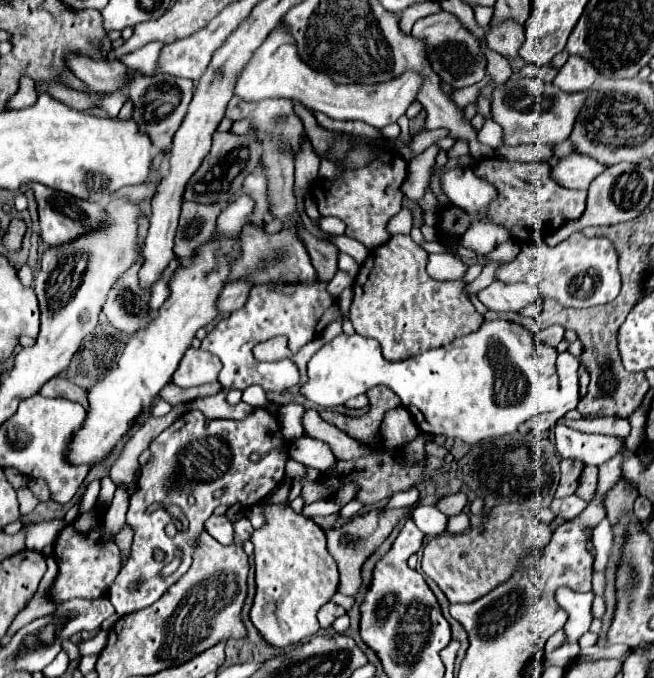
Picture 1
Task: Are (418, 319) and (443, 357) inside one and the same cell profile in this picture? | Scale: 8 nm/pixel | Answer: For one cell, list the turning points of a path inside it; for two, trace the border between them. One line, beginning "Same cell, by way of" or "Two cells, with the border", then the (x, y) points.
Two cells, with the border (356, 333), (377, 340), (383, 356), (389, 362), (400, 362), (429, 350), (442, 348), (461, 336), (472, 334), (481, 327), (483, 322)

